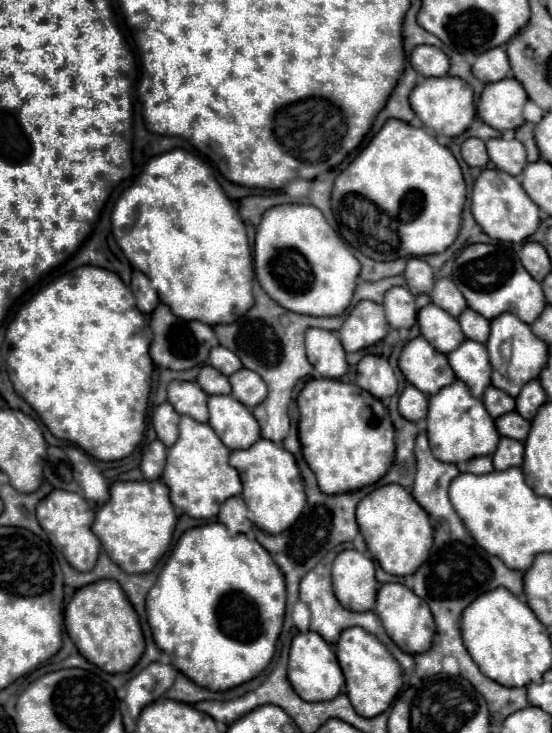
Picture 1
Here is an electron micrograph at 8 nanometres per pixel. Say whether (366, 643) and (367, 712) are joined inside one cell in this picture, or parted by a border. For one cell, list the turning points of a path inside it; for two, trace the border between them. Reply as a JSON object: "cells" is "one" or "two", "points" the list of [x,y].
{"cells":"one","points":[[388,661],[369,678]]}

